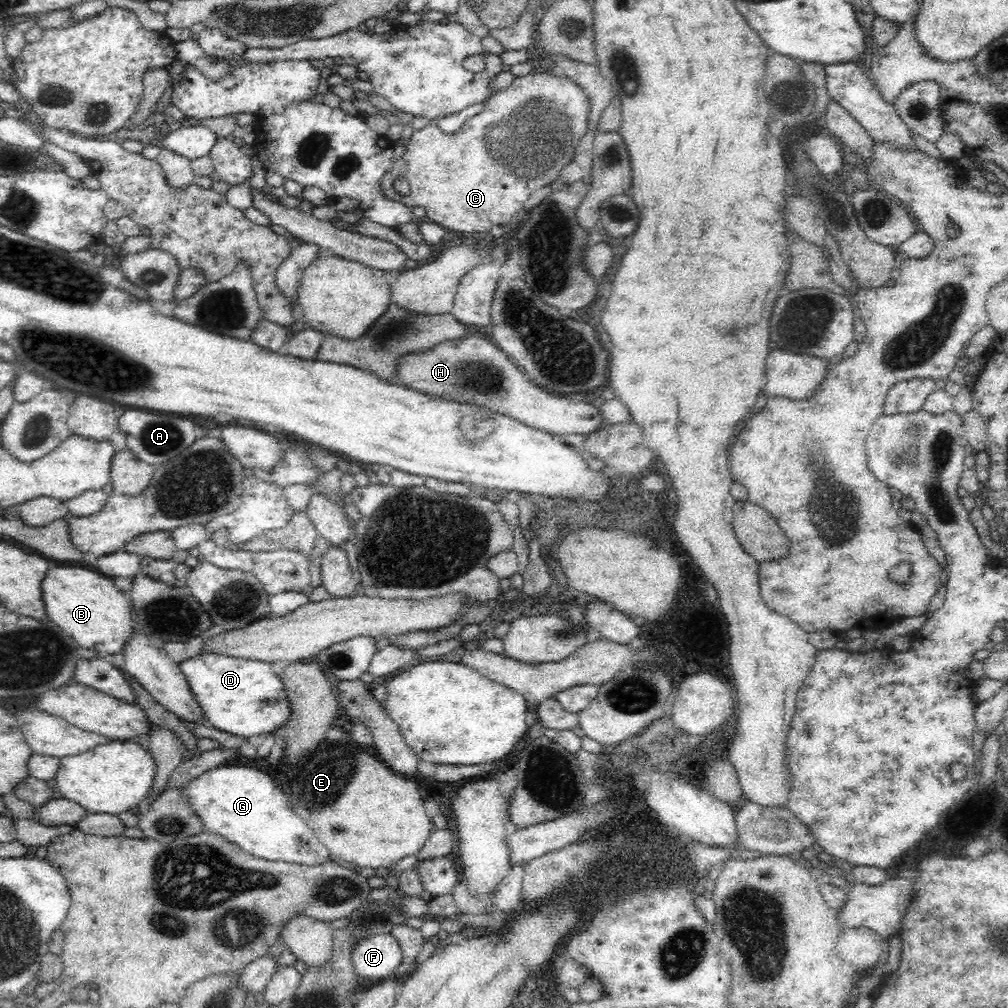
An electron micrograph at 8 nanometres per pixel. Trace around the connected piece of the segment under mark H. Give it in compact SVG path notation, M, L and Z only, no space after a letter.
M488 336L448 340L424 354L404 356L398 374L389 380L436 397L486 407L561 438L567 434L586 436L604 424L596 404L553 395L536 386Z

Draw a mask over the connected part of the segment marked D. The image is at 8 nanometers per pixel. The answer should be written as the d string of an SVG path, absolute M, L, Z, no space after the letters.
M201 651L197 655L182 659L178 664L181 674L185 676L190 693L200 705L203 722L228 732L228 734L243 736L258 736L274 729L282 729L282 724L289 717L290 705L286 701L285 688L279 677L272 673L272 664L256 659L236 658L232 655Z

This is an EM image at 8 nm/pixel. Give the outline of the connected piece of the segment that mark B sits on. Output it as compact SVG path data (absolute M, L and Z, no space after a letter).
M76 566L50 568L42 578L40 591L48 620L76 641L80 647L94 649L99 653L118 654L124 641L134 632L135 624L132 623L131 606L127 595L116 590L112 579L100 573Z

